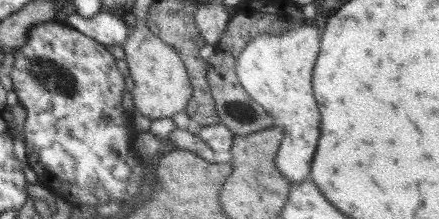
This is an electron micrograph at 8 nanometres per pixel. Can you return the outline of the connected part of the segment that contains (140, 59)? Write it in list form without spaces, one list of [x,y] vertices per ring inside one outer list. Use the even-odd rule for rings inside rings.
[[[146,25],[131,27],[130,35],[122,45],[124,61],[129,69],[129,76],[134,82],[133,109],[137,109],[150,120],[172,117],[188,105],[192,97],[192,84],[187,69],[179,55],[166,43],[153,35]]]

